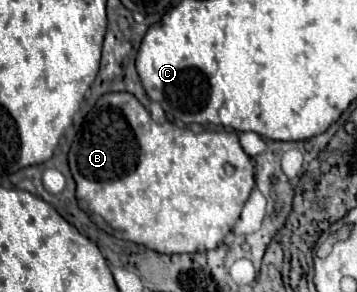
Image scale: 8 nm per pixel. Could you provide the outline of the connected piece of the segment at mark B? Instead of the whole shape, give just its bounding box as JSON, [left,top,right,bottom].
[67,92,255,254]

